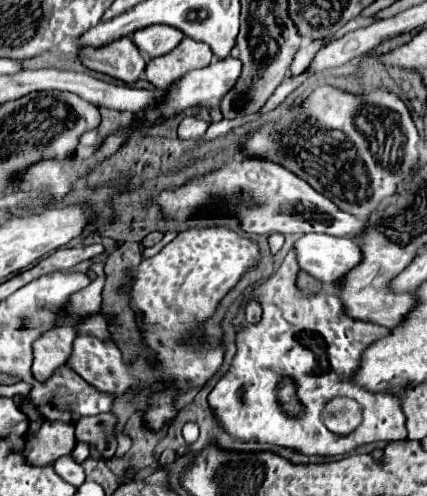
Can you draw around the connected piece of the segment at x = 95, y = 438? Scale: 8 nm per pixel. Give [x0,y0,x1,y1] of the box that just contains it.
[76,412,118,458]

